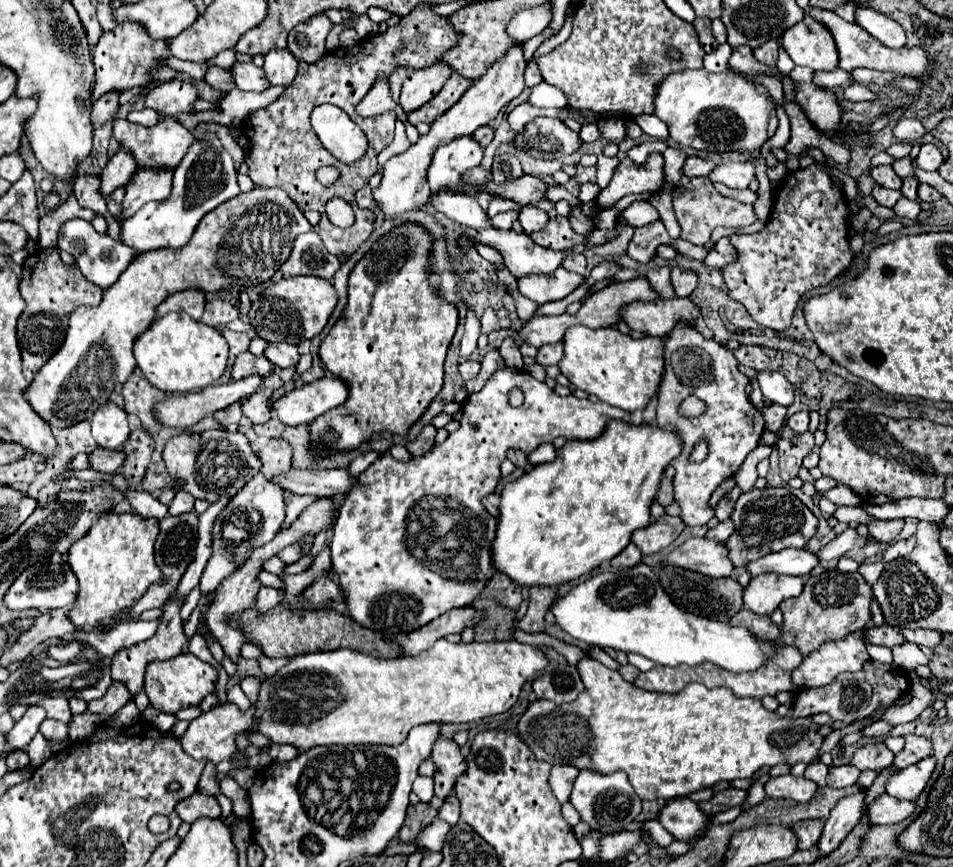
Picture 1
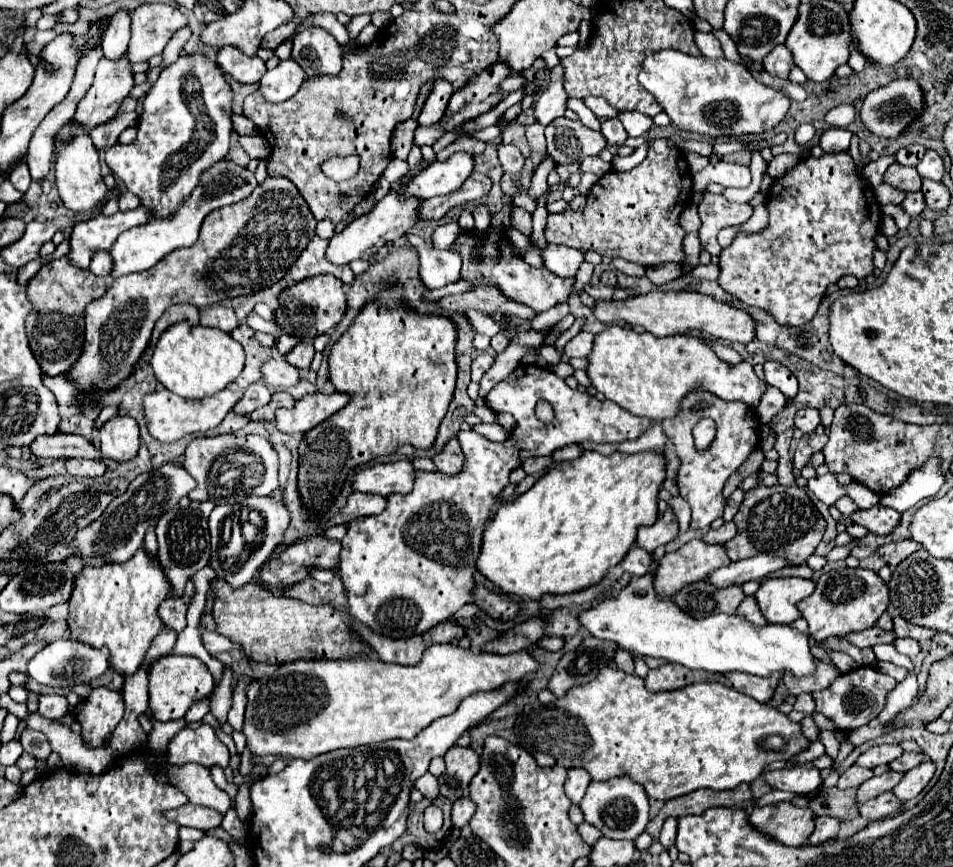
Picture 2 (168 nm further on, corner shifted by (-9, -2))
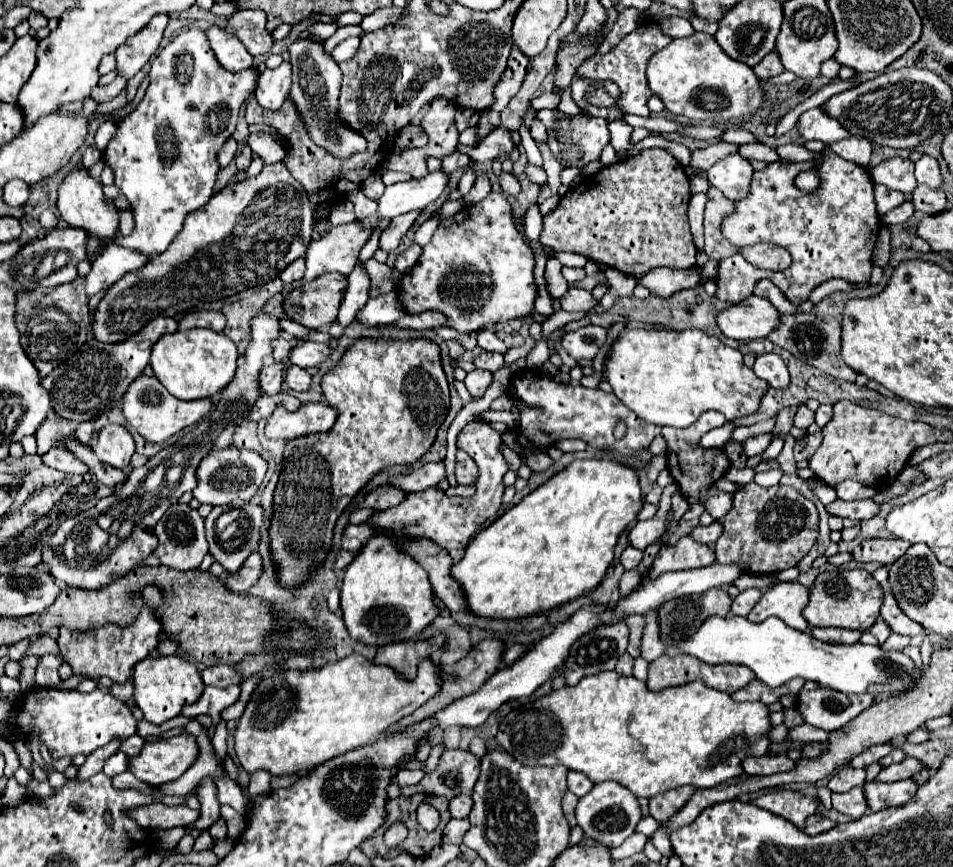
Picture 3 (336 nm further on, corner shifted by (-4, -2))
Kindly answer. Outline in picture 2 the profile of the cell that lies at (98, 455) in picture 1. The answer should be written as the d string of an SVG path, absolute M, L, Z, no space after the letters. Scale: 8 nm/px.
M68 458L64 462L64 468L68 474L78 476L78 478L94 478L94 476L102 476L108 466L106 460L86 460L86 458Z

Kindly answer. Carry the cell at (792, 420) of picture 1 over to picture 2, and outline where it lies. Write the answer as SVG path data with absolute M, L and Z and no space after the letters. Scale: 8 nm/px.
M798 410L796 412L796 428L802 432L814 432L816 426L820 424L820 414L818 410Z

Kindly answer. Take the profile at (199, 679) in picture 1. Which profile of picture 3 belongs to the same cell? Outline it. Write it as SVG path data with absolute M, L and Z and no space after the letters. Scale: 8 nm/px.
M147 656L133 668L135 694L133 700L143 712L143 718L151 724L163 724L175 718L185 704L193 704L203 694L203 680L195 664L181 656Z

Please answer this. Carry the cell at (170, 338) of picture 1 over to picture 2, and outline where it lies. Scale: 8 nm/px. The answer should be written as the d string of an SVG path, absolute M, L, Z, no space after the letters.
M178 322L160 336L150 364L158 382L162 382L170 392L186 400L200 400L224 390L230 382L234 382L244 368L244 360L246 354L242 344L236 342L230 334L218 328L190 326L188 322Z

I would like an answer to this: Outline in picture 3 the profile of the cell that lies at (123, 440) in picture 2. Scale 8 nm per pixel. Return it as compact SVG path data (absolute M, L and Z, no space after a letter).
M109 424L101 428L101 432L97 432L97 436L89 444L93 446L101 462L115 468L127 468L135 452L135 442L129 430L119 424Z

